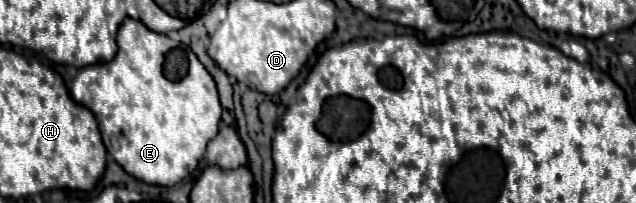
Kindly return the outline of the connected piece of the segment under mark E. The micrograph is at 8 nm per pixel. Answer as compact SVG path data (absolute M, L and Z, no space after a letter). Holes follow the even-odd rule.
M127 17L117 31L117 45L115 59L83 67L69 93L95 115L109 155L129 175L149 185L177 185L197 167L207 143L217 135L221 103L215 81L191 49L149 31L141 21ZM165 55L173 57L169 61L175 65L167 65Z

